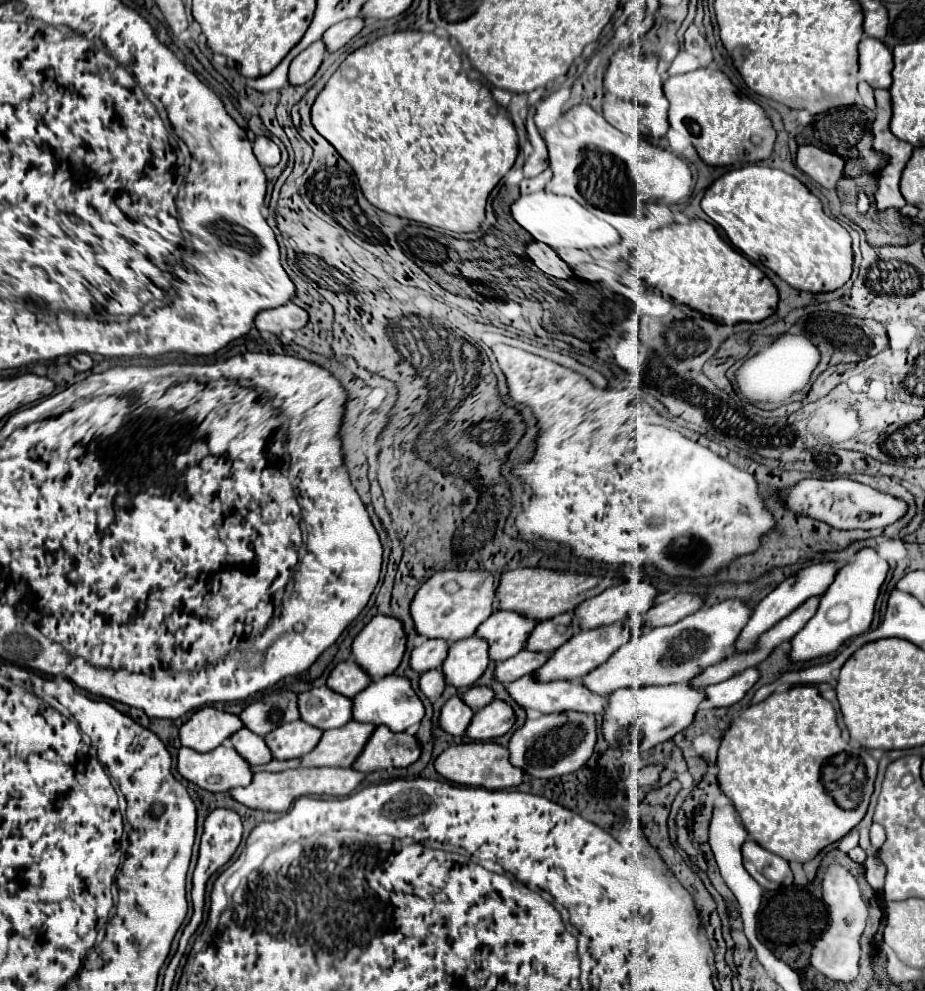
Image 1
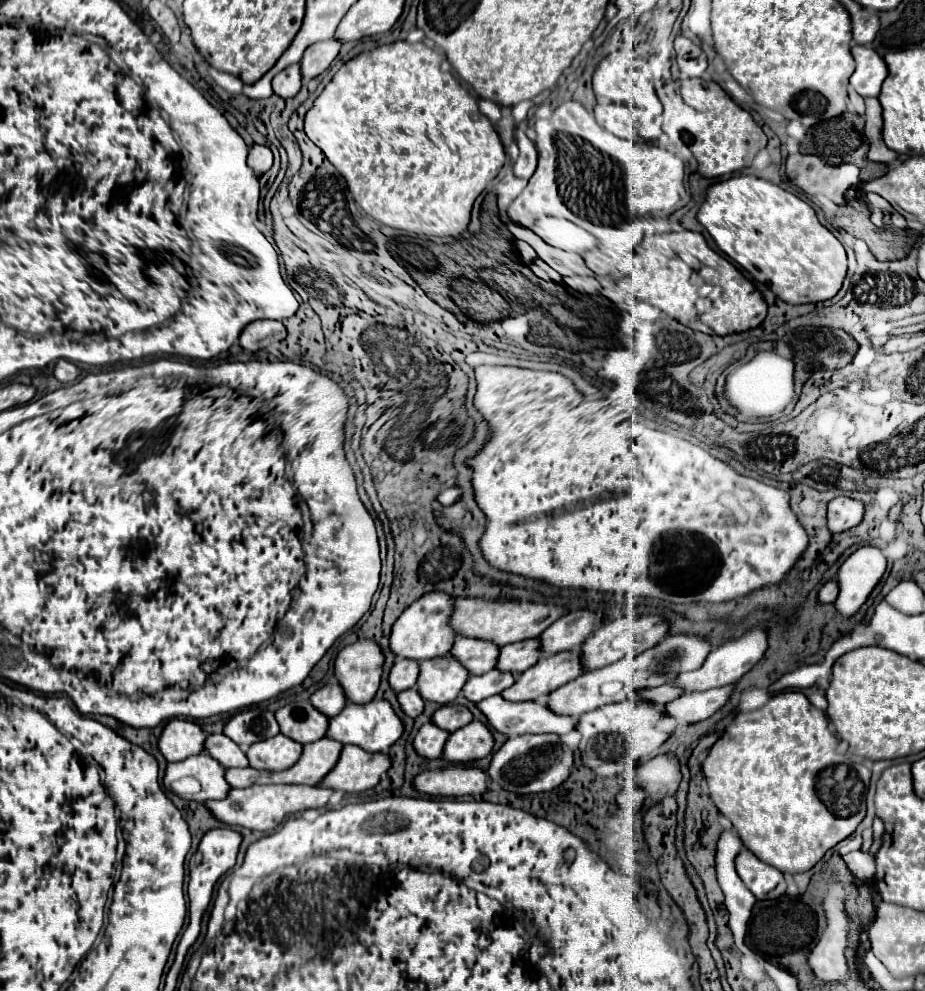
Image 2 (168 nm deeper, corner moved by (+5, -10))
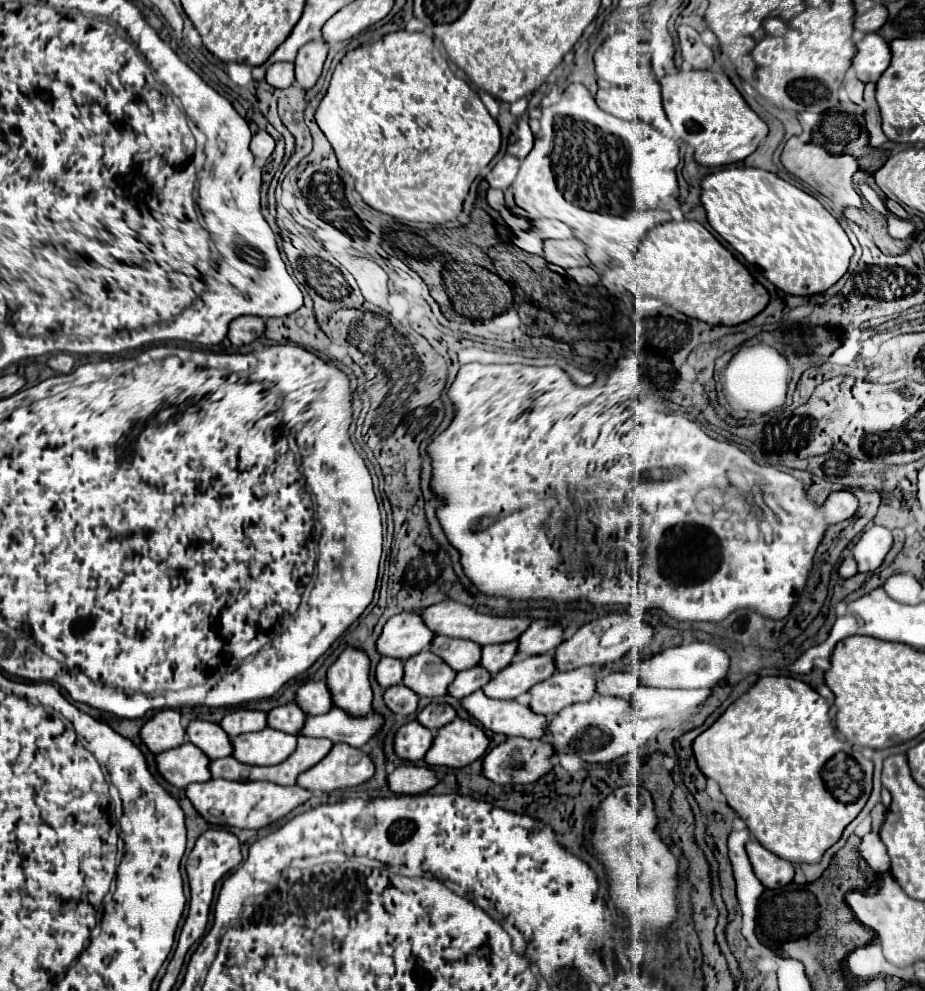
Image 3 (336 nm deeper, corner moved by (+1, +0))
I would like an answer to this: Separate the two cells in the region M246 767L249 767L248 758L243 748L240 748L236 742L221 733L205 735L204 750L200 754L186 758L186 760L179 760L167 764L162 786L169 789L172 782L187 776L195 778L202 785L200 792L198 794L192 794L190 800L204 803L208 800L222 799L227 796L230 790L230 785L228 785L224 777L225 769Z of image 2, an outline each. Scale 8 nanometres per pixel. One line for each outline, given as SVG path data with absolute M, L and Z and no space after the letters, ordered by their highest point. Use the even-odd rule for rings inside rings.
M221 733L205 735L203 752L218 761L225 769L249 767L243 748Z
M203 751L186 760L168 763L164 774L163 787L169 789L172 782L185 776L195 778L202 789L192 794L190 800L204 803L208 800L222 799L227 796L230 785L224 777L225 768Z

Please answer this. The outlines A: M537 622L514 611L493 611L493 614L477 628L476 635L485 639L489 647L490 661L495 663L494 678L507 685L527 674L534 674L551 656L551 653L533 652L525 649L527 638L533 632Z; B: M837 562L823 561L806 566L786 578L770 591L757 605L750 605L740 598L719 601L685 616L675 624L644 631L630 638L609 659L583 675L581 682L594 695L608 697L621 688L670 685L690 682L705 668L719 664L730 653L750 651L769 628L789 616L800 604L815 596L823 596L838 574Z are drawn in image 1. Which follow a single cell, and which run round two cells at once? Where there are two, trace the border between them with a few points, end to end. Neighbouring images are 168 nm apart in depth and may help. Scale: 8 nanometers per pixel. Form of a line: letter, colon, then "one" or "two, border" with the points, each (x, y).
A: two, border (524, 649), (509, 657), (495, 664)
B: two, border (753, 606), (748, 621), (737, 636), (731, 650), (732, 652)

